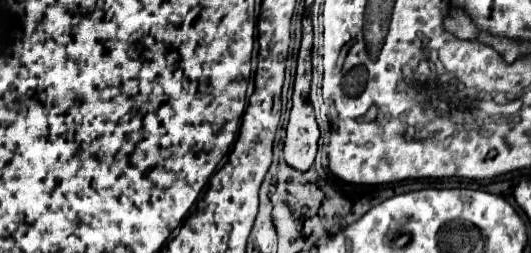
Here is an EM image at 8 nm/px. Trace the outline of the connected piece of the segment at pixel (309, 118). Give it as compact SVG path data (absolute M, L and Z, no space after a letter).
M303 38L299 58L297 58L297 76L295 76L295 90L293 90L293 108L291 108L291 118L285 130L285 142L283 142L283 156L285 162L299 170L307 172L315 160L315 152L318 150L319 128L315 122L313 106L309 106L309 86L312 80L312 63L311 63L311 42L313 38Z

